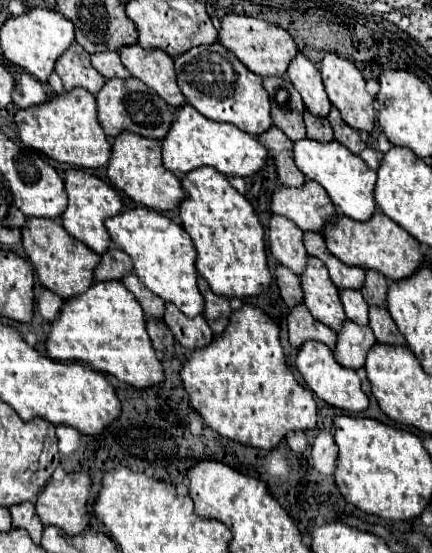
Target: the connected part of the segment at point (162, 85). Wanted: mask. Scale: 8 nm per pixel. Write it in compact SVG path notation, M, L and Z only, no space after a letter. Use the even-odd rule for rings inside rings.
M130 45L120 49L120 57L132 77L150 85L172 107L182 107L186 103L186 97L178 89L174 61L170 55L162 51L146 51L140 45Z

